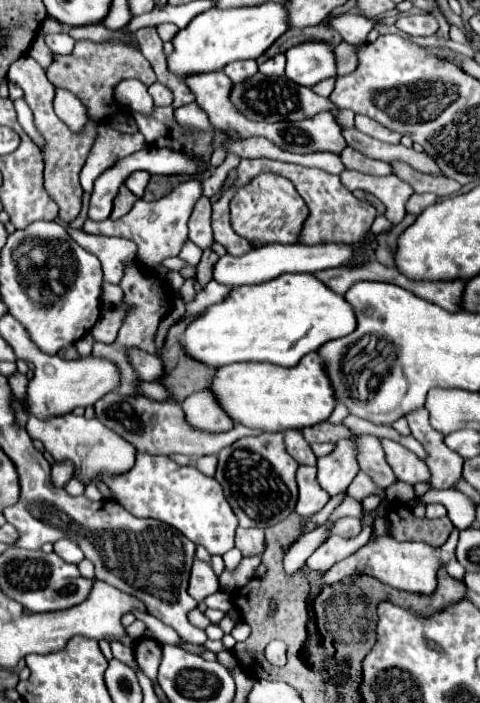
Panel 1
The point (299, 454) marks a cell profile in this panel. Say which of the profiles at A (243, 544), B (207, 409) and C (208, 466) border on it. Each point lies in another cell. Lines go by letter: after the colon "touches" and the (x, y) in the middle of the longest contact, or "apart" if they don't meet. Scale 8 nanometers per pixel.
A: apart
B: apart
C: apart

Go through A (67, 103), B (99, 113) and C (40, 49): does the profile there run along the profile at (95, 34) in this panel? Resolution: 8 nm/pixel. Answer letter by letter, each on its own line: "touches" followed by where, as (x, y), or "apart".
A: apart
B: touches (104, 40)
C: apart

